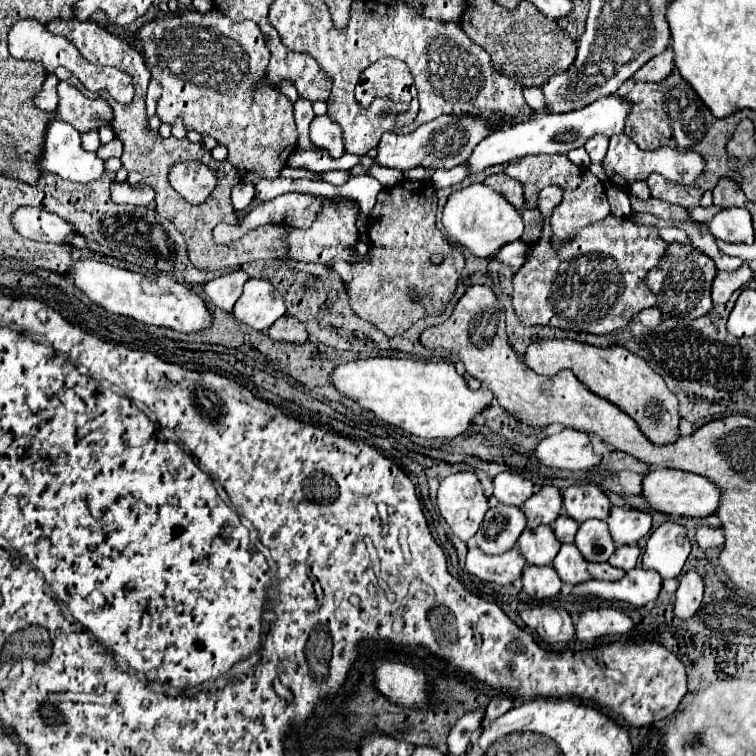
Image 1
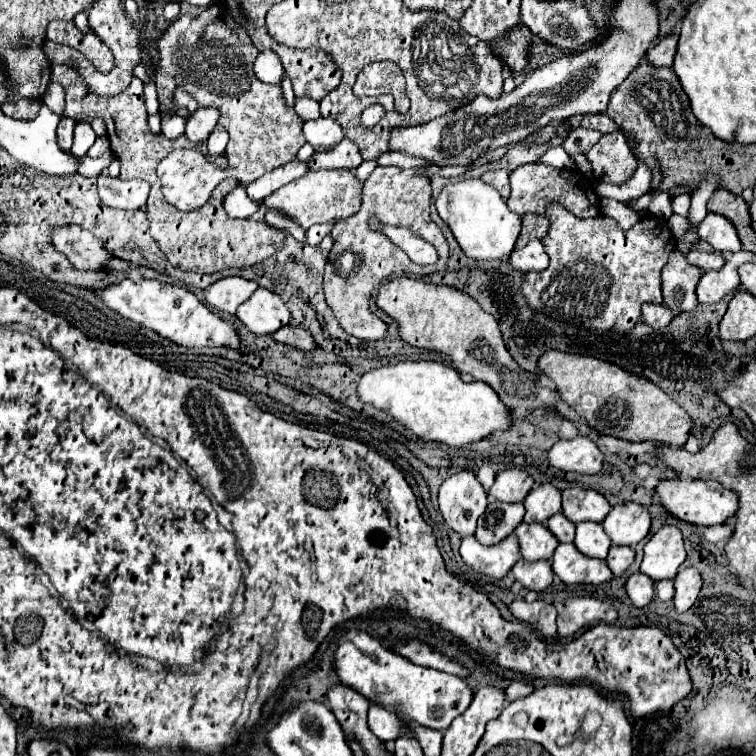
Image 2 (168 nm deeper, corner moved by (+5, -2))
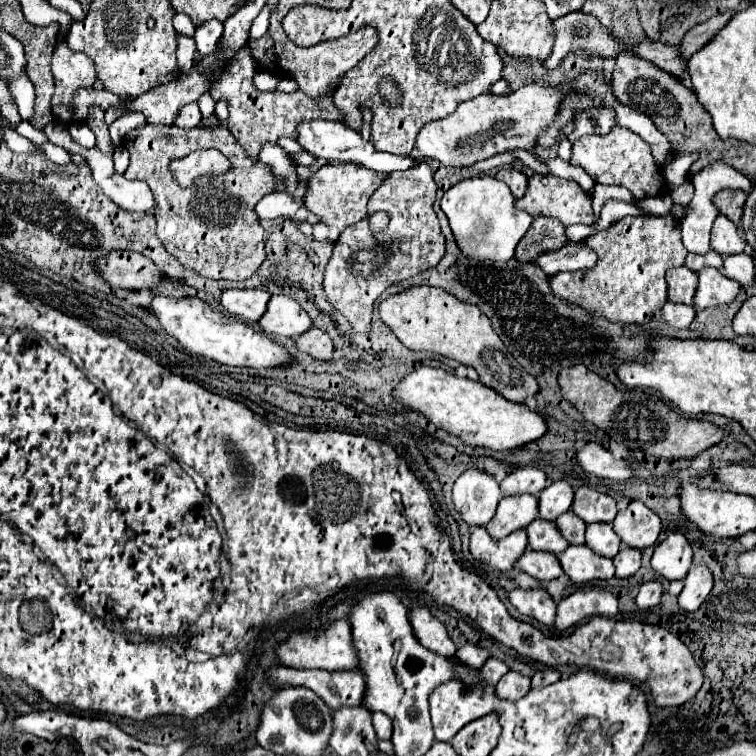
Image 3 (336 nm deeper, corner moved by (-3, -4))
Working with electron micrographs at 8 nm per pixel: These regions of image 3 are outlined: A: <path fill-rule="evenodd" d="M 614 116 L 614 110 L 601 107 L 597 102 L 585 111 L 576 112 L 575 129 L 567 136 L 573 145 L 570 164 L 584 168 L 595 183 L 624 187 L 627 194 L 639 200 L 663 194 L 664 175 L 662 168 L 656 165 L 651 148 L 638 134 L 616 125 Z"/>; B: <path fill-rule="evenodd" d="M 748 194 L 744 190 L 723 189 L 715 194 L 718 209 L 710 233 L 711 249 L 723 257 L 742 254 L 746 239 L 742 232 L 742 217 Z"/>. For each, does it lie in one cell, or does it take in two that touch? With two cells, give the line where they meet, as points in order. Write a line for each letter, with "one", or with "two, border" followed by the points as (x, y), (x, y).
A: two, border (616, 125), (603, 135), (585, 134), (572, 143)
B: two, border (718, 213), (720, 212), (725, 215), (741, 232)

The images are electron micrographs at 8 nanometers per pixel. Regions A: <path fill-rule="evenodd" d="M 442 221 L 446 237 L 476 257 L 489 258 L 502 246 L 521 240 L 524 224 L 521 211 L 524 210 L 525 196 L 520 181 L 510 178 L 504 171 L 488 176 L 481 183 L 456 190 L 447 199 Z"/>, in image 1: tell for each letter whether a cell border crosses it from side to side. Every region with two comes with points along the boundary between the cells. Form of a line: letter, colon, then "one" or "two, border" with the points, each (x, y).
A: two, border (481, 182), (497, 191), (520, 212)

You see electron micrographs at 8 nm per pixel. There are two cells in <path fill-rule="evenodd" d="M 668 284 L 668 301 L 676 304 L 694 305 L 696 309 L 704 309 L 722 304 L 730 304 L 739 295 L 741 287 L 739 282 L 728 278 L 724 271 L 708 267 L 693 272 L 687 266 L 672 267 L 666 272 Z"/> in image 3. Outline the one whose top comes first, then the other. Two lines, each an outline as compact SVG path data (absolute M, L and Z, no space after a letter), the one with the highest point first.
M687 266L672 267L666 272L668 301L676 304L694 305L698 276Z
M703 268L696 272L698 286L694 296L694 307L704 309L722 304L730 304L739 295L739 282L728 278L724 271L716 268Z

